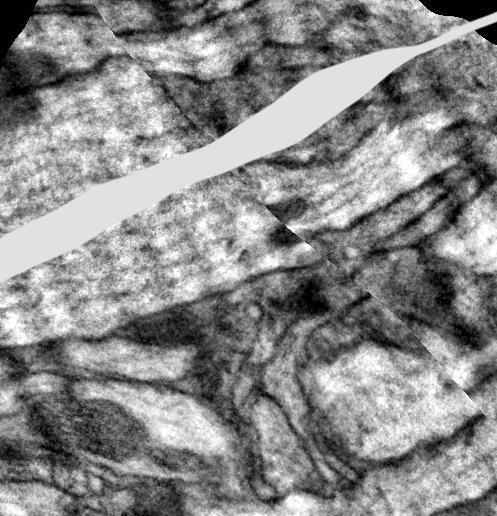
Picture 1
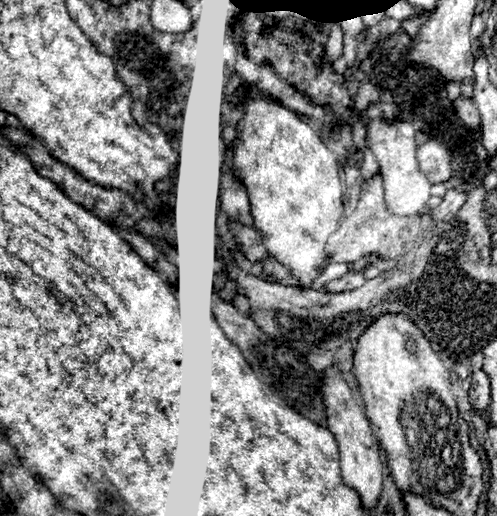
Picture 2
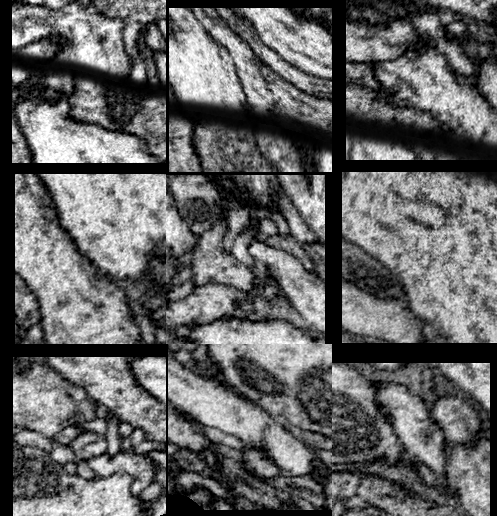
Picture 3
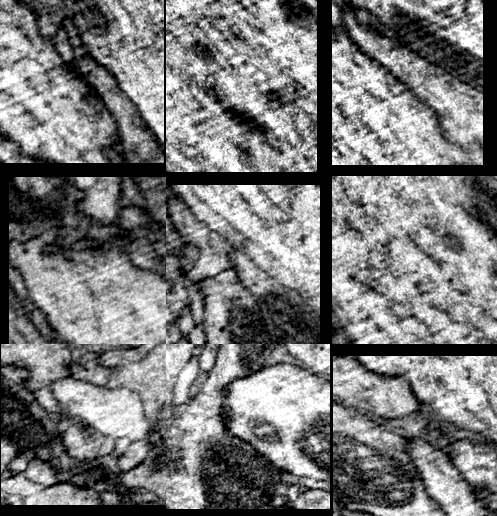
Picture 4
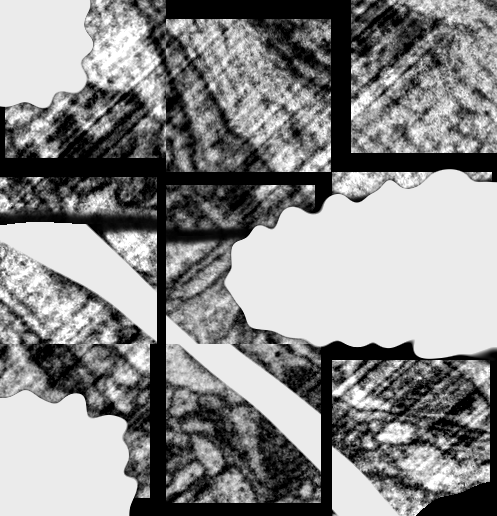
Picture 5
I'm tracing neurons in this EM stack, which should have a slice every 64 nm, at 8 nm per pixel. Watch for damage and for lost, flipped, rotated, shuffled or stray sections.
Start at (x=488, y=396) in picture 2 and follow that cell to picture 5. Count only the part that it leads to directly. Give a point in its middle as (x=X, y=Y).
(x=392, y=433)

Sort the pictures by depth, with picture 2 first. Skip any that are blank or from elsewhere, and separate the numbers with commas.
2, 4, 5, 1, 3

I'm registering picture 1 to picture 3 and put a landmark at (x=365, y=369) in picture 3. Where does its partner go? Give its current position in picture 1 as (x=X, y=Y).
(x=105, y=376)

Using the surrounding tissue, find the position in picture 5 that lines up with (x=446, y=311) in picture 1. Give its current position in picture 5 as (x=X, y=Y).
(x=117, y=139)

